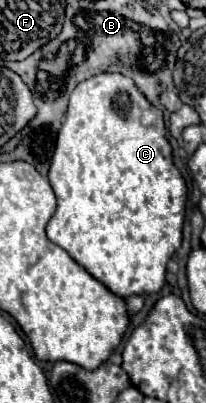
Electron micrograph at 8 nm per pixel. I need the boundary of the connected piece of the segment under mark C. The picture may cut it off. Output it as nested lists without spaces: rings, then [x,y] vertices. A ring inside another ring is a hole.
[[[103,72],[83,80],[71,92],[67,118],[57,134],[51,158],[49,182],[57,196],[57,210],[47,224],[47,238],[51,242],[65,248],[73,260],[121,298],[161,290],[167,262],[181,246],[187,188],[173,164],[171,144],[165,138],[163,112],[145,100],[129,76]],[[147,108],[157,114],[157,122],[151,126],[141,124],[141,112]]]

